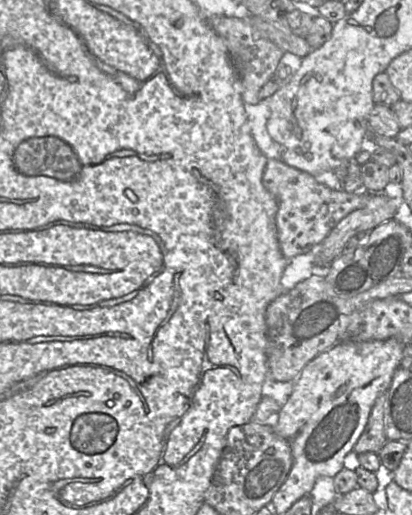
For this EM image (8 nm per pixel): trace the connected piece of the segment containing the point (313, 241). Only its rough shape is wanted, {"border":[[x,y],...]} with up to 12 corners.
{"border":[[268,159],[277,236],[289,261],[309,252],[372,192],[332,190]]}

